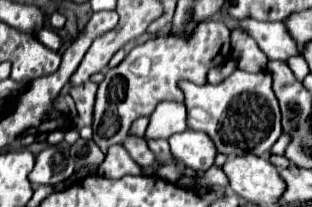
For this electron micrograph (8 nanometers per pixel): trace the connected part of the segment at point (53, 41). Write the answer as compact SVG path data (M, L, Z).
M43 27L37 33L38 40L51 50L59 51L63 45L62 39L53 30Z

